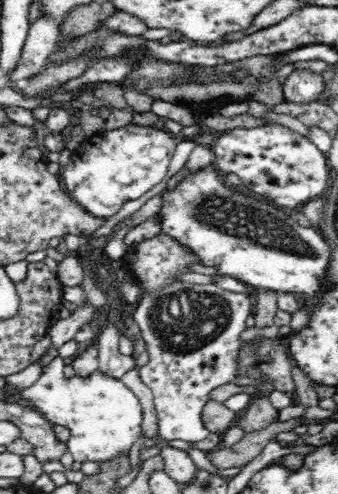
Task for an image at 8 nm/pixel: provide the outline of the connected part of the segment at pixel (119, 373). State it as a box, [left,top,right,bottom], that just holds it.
[96,326,136,379]

